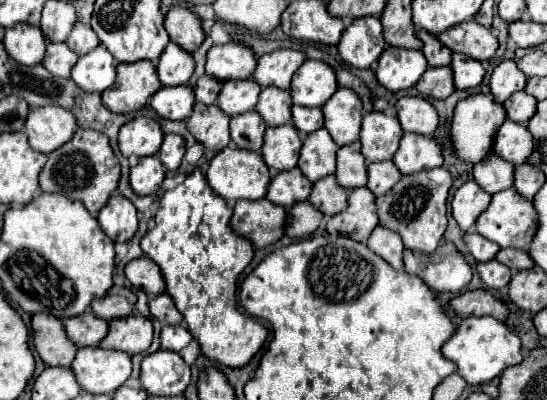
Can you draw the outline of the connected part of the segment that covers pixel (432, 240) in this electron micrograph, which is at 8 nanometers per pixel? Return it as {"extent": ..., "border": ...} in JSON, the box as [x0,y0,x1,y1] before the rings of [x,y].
{"extent":[376,167,452,253],"border":[[[434,167],[432,171],[420,171],[416,175],[404,175],[386,195],[376,199],[378,219],[382,227],[396,231],[402,243],[410,251],[432,253],[442,243],[446,231],[446,197],[452,185],[452,177],[444,167]]]}

